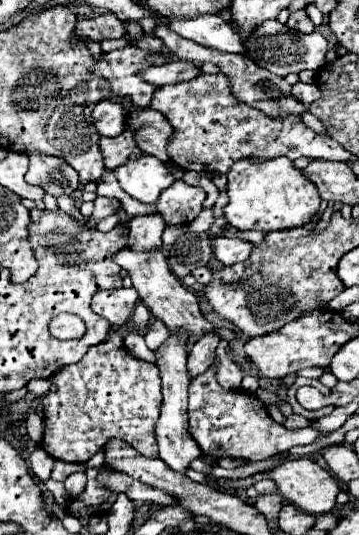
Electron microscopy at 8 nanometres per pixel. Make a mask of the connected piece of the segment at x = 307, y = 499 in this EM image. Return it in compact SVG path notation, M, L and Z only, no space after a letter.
M287 458L283 460L277 468L273 468L271 472L265 472L275 484L279 494L293 506L309 512L309 514L323 514L333 510L335 506L335 496L339 494L339 484L337 480L331 476L331 472L323 470L315 460L311 458Z

